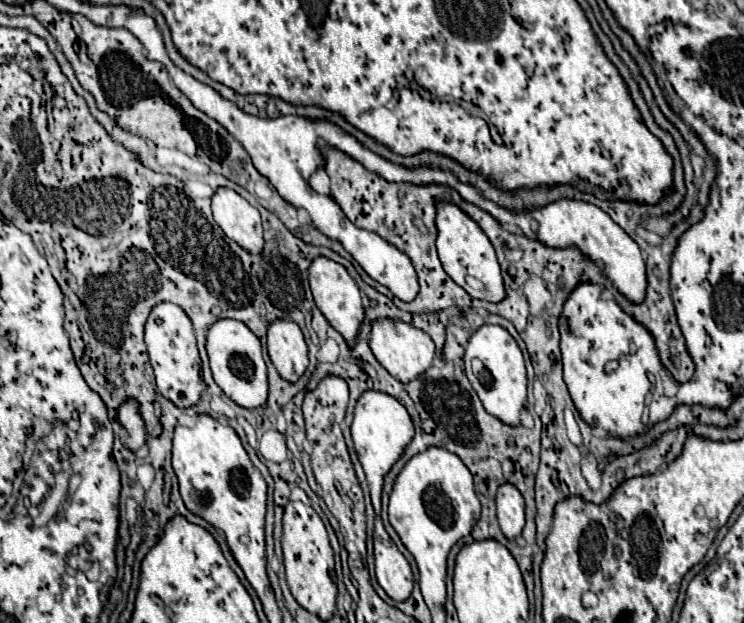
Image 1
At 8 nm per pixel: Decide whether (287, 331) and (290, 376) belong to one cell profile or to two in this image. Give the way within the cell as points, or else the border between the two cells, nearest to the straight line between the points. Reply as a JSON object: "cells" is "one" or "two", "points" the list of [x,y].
{"cells":"one","points":[[290,346],[287,369]]}

